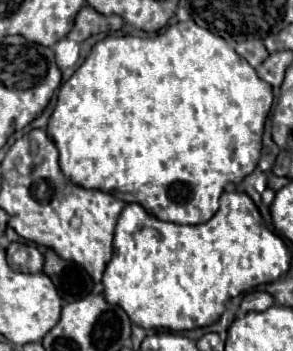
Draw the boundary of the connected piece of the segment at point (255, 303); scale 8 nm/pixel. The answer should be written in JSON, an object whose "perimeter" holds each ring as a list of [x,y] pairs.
{"perimeter":[[[252,291],[244,297],[242,305],[240,305],[240,313],[248,313],[248,311],[266,311],[268,307],[274,305],[274,297],[268,291]]]}

